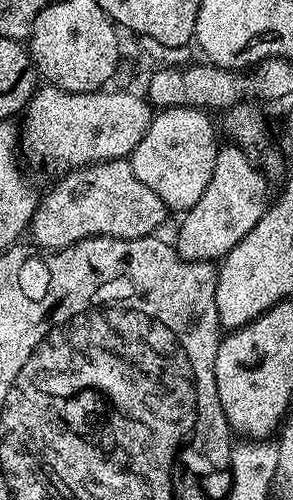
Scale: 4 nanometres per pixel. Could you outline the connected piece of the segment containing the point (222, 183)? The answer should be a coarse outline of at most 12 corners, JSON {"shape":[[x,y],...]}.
{"shape":[[235,144],[216,152],[174,245],[219,263],[270,205],[265,171]]}

